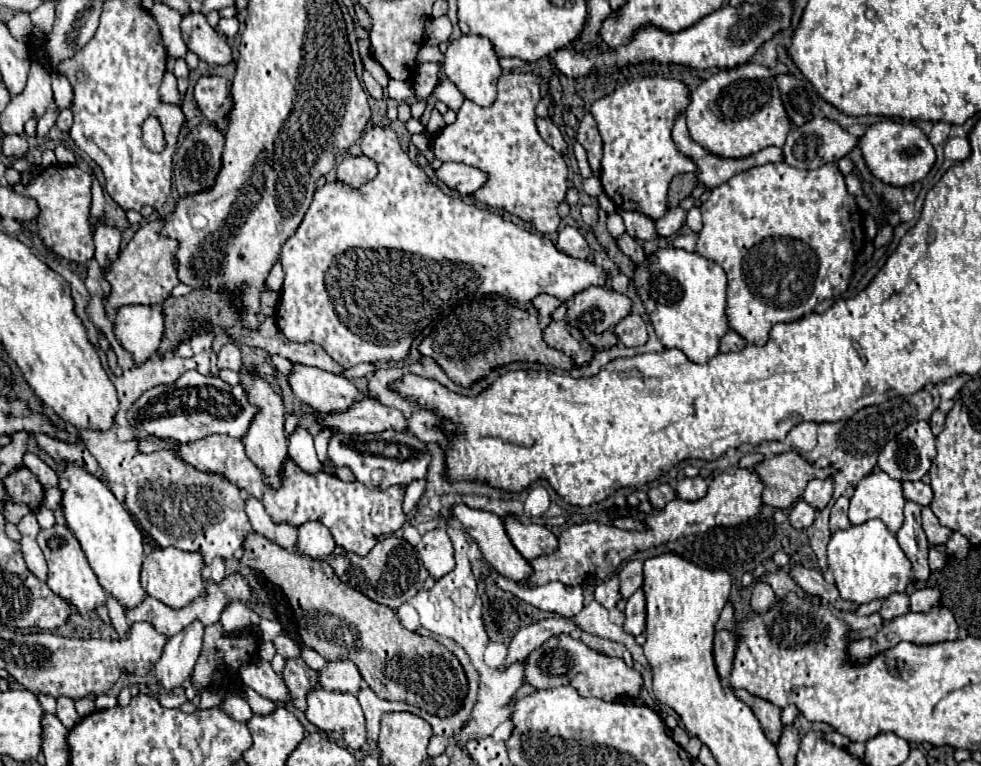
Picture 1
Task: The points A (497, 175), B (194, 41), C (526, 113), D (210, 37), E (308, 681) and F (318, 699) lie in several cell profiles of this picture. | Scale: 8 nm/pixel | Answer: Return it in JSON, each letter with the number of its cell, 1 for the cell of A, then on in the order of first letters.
{"A":1,"B":2,"C":1,"D":2,"E":3,"F":4}

